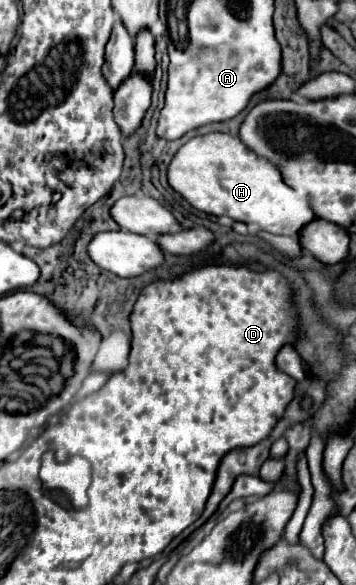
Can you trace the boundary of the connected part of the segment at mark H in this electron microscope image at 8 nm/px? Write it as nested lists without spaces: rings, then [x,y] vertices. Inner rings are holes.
[[[212,132],[186,142],[168,166],[168,182],[194,208],[212,216],[230,216],[236,222],[258,224],[260,230],[298,236],[300,228],[316,218],[312,198],[290,188],[280,168],[250,150],[238,136]]]

